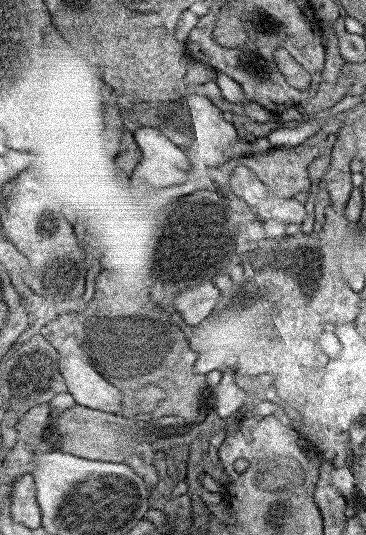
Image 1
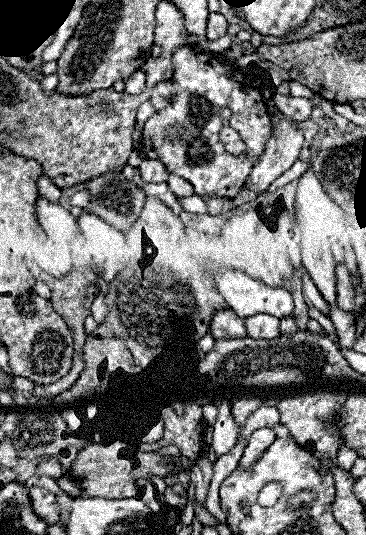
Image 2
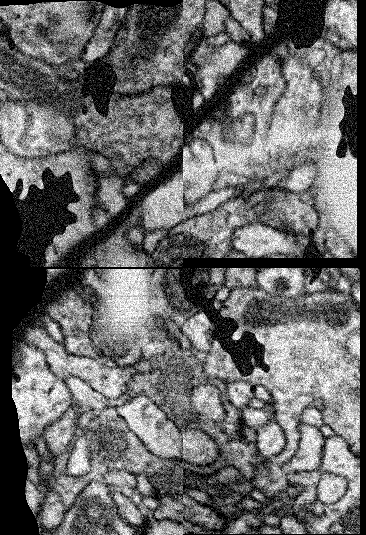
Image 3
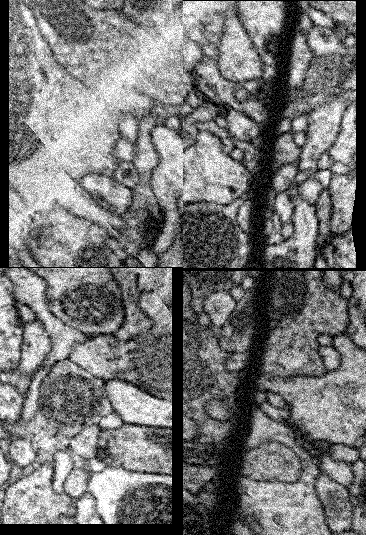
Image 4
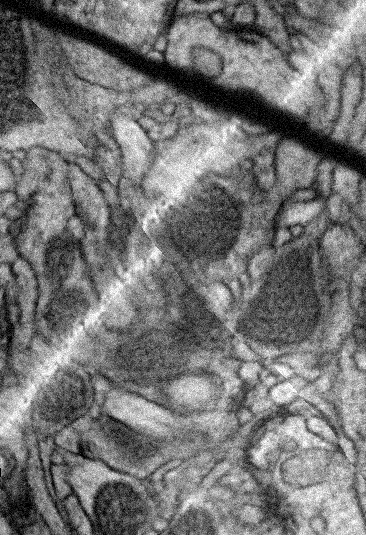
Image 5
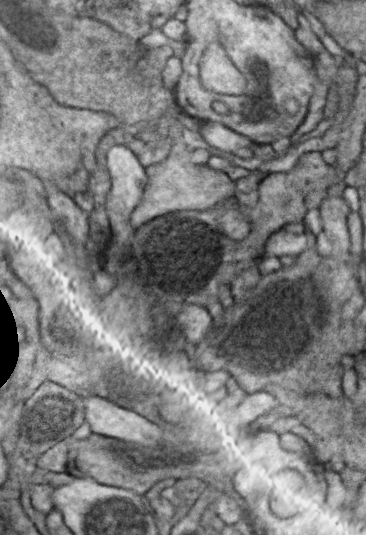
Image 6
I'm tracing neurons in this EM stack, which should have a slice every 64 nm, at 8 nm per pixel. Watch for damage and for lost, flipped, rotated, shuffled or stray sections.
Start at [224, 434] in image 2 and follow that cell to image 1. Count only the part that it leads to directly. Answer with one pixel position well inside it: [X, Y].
[231, 398]

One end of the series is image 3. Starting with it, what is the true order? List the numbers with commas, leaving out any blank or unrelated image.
3, 2, 1, 4, 6, 5

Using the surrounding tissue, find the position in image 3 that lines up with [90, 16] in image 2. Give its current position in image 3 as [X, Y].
[143, 11]

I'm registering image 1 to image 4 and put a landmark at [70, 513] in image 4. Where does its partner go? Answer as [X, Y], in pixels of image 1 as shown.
[5, 493]

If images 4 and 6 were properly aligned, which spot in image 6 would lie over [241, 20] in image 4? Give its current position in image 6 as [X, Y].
[220, 37]

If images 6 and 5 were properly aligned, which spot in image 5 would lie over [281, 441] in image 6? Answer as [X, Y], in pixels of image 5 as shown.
[309, 424]

